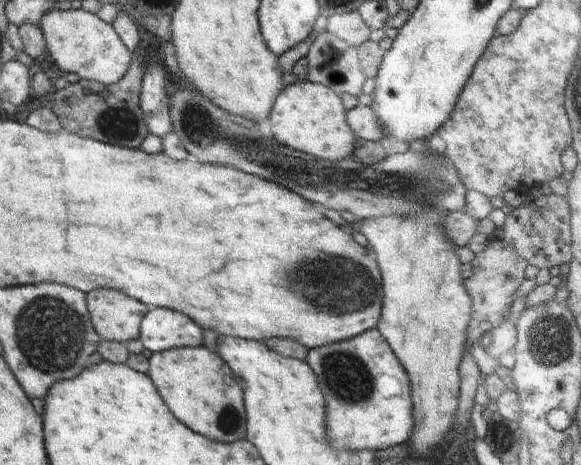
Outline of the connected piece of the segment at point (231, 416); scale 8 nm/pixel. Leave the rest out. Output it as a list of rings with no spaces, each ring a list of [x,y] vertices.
[[[204,345],[154,352],[149,358],[147,375],[174,417],[192,431],[226,443],[246,437],[242,388],[228,364],[216,352],[210,352]]]

